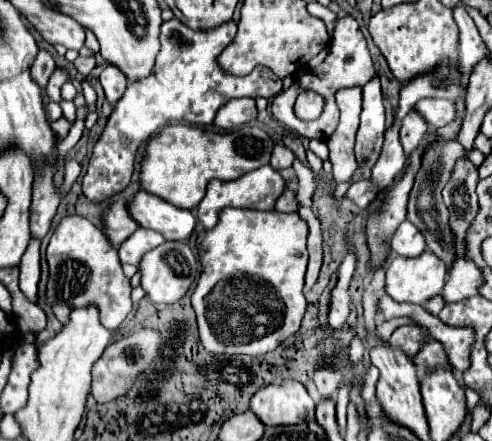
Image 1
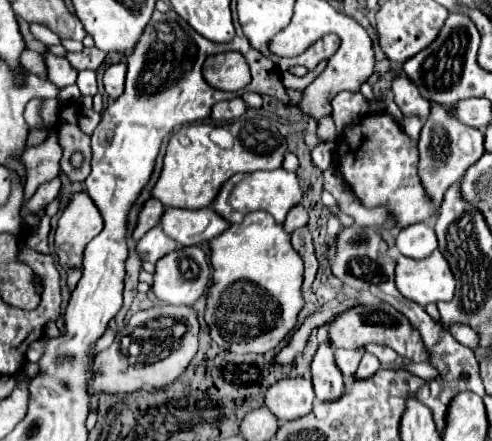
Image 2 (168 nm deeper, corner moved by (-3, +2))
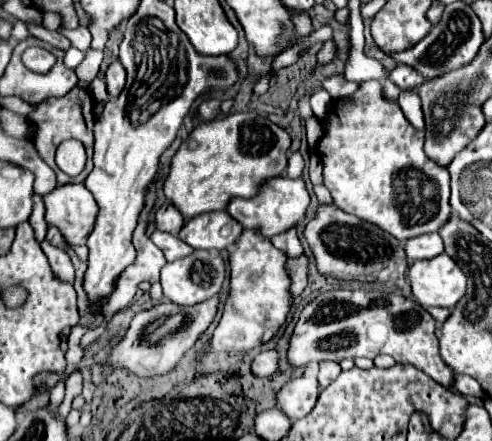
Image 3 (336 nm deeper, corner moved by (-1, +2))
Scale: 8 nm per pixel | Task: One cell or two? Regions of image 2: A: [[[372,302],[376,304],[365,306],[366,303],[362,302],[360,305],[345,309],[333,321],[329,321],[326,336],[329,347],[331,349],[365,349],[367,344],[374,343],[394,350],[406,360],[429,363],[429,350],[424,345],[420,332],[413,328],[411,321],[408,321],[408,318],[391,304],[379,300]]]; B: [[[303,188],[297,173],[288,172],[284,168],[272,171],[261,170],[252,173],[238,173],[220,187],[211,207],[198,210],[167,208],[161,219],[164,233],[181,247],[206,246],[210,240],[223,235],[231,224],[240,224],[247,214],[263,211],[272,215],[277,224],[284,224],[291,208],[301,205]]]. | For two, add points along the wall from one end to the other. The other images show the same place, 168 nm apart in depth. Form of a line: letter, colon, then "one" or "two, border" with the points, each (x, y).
A: one
B: two, border (211, 208), (221, 215), (231, 223)

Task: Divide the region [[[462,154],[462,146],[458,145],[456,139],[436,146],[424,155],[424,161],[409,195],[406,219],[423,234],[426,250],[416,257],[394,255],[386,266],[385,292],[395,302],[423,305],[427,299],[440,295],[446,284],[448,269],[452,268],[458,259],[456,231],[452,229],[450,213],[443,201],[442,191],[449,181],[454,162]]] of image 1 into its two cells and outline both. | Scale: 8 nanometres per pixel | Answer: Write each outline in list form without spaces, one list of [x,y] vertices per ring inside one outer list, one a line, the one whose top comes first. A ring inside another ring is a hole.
[[[457,139],[430,149],[424,155],[424,161],[421,163],[421,168],[409,195],[407,207],[406,219],[409,219],[409,222],[423,234],[426,249],[433,252],[448,269],[452,268],[453,263],[457,261],[458,251],[456,250],[456,231],[452,229],[450,213],[448,206],[443,201],[442,191],[446,182],[449,181],[454,162],[462,154],[462,146],[458,145]]]
[[[426,249],[419,256],[394,255],[386,266],[385,292],[395,302],[423,305],[443,291],[448,268]]]

